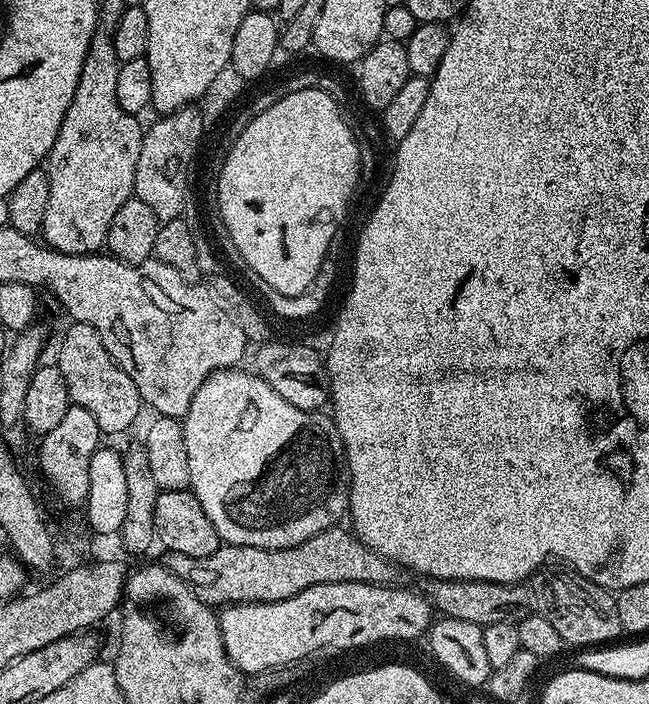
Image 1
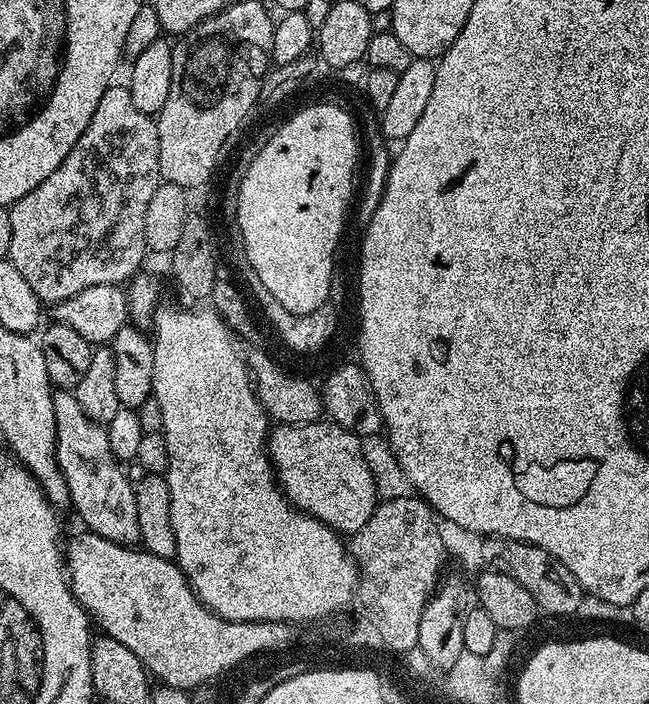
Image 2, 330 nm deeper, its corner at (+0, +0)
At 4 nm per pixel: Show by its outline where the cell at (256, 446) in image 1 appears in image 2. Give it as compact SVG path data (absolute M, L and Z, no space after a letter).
M324 418L312 424L276 424L268 434L268 457L272 459L280 489L299 512L318 518L336 532L351 534L362 530L362 526L370 522L370 514L374 514L378 503L376 480L372 477L372 468L360 444L363 444L361 437L352 429L343 428Z

